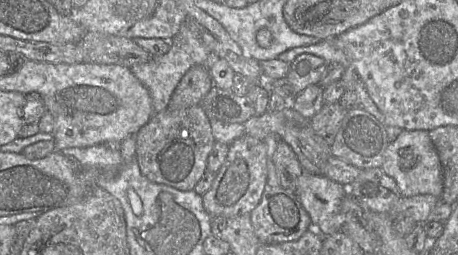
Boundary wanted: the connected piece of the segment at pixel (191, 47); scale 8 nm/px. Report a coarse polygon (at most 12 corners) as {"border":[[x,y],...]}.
{"border":[[193,20],[169,51],[130,68],[153,113],[166,109],[187,71],[213,57]]}

